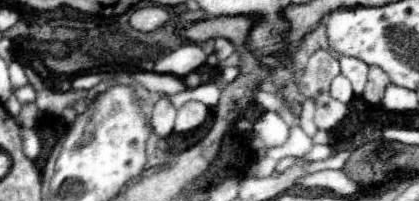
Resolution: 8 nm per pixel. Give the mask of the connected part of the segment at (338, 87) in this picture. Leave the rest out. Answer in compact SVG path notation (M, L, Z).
M338 75L334 81L332 81L332 87L330 87L330 93L334 99L342 101L342 103L348 103L352 99L352 85L350 81L344 77L344 75Z

